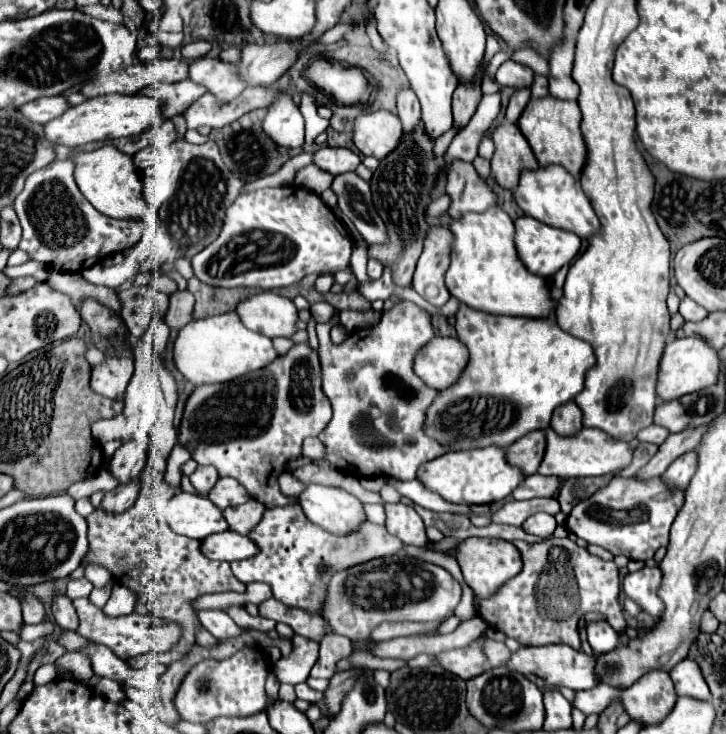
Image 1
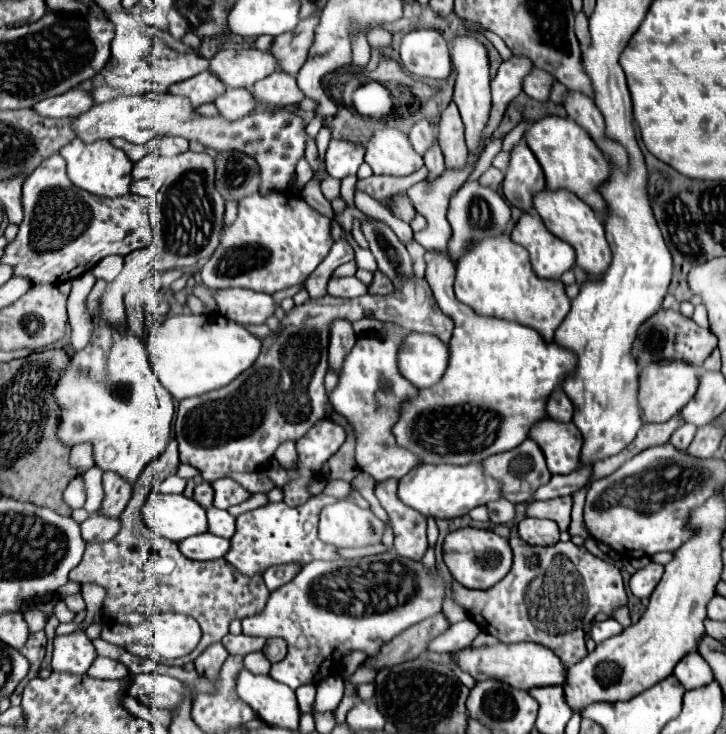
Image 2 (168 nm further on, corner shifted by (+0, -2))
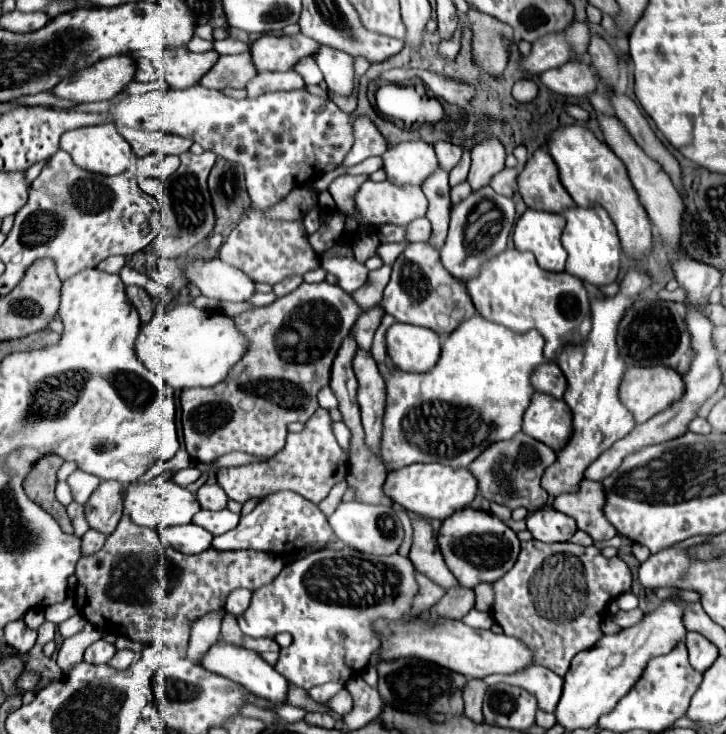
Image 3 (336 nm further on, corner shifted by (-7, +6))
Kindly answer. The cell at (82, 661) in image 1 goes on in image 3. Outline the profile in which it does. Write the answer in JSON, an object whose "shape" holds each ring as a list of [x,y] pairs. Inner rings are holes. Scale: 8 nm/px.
{"shape":[[[119,650],[113,656],[113,660],[109,662],[109,666],[117,668],[117,670],[127,670],[133,662],[135,662],[135,652],[131,652],[131,650]]]}

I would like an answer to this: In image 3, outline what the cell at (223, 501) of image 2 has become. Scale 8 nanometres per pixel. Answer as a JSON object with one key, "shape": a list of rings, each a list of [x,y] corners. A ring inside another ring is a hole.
{"shape":[[[319,408],[315,416],[311,416],[311,420],[305,422],[305,428],[301,432],[287,436],[287,444],[277,456],[265,462],[251,462],[235,468],[221,468],[217,472],[217,484],[225,490],[225,494],[231,500],[239,504],[245,504],[251,498],[265,498],[279,490],[293,490],[303,498],[319,504],[335,484],[345,480],[347,468],[349,468],[347,452],[335,440],[327,410]]]}

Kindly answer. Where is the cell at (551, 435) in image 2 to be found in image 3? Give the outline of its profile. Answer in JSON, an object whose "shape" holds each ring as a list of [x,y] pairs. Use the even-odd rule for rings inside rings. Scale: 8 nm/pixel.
{"shape":[[[535,392],[531,404],[523,414],[523,432],[553,450],[561,448],[571,436],[571,412],[563,400]]]}

